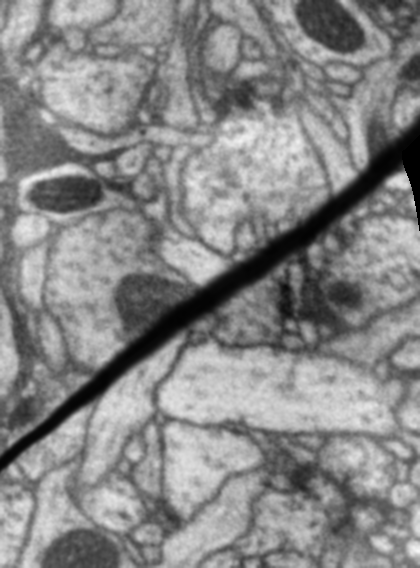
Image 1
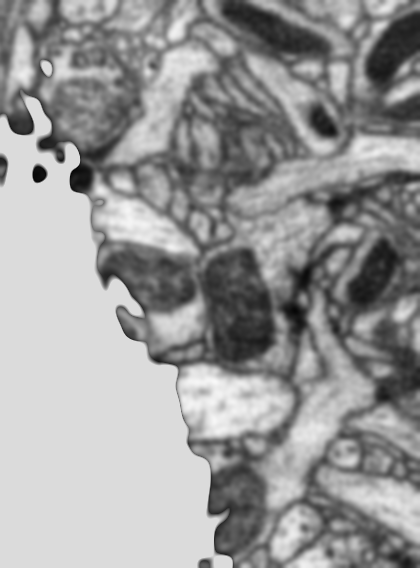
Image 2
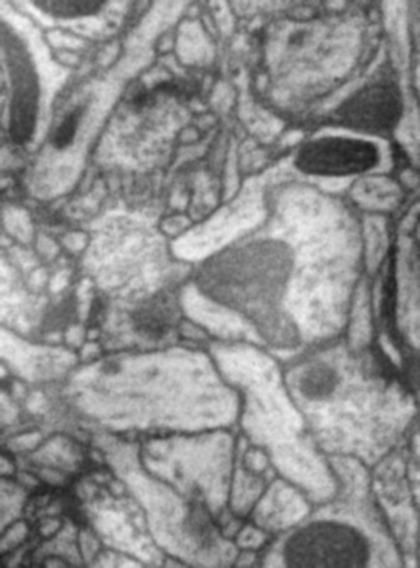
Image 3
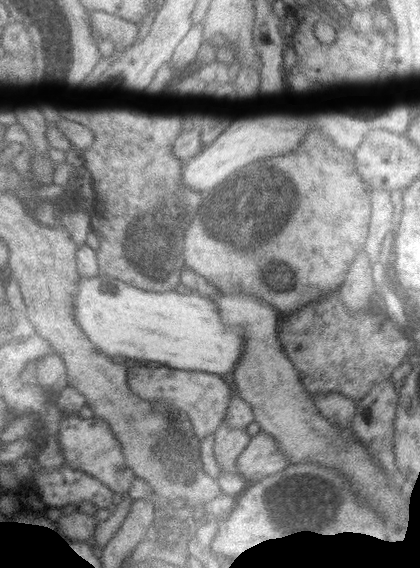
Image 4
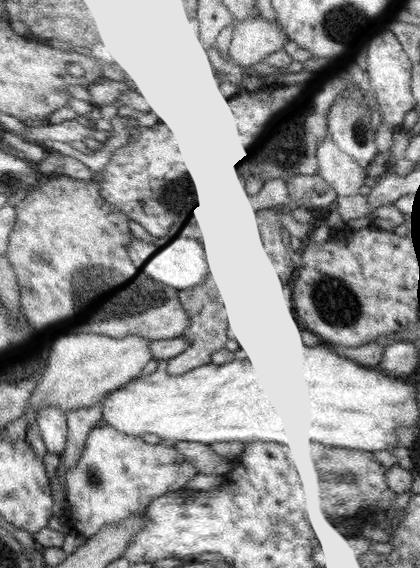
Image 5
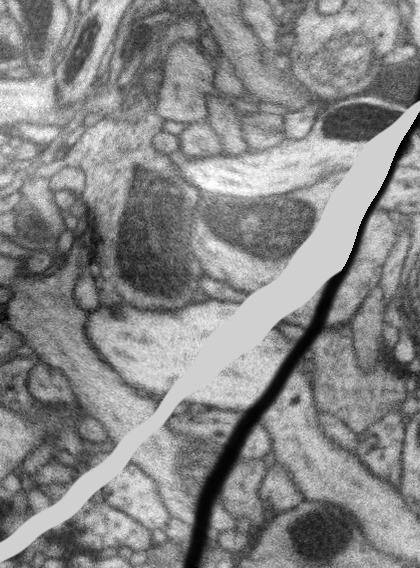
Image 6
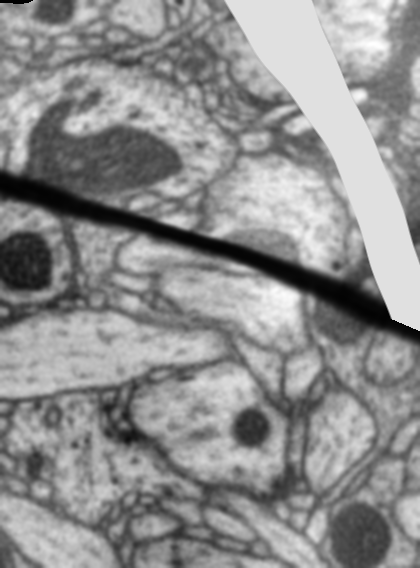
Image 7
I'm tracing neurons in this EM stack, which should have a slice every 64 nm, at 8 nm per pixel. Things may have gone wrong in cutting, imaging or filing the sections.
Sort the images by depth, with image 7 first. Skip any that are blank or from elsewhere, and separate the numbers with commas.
7, 5, 1, 3, 4, 6, 2

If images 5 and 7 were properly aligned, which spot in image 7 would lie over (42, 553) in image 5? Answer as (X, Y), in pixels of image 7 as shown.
(309, 519)

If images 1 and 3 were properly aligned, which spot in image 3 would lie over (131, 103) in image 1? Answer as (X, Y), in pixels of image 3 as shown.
(275, 70)

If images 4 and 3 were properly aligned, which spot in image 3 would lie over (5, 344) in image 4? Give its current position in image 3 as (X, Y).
(22, 431)

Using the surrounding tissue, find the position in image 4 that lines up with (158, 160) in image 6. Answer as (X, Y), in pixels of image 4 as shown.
(179, 169)

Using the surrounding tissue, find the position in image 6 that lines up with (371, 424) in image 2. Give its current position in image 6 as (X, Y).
(12, 344)

